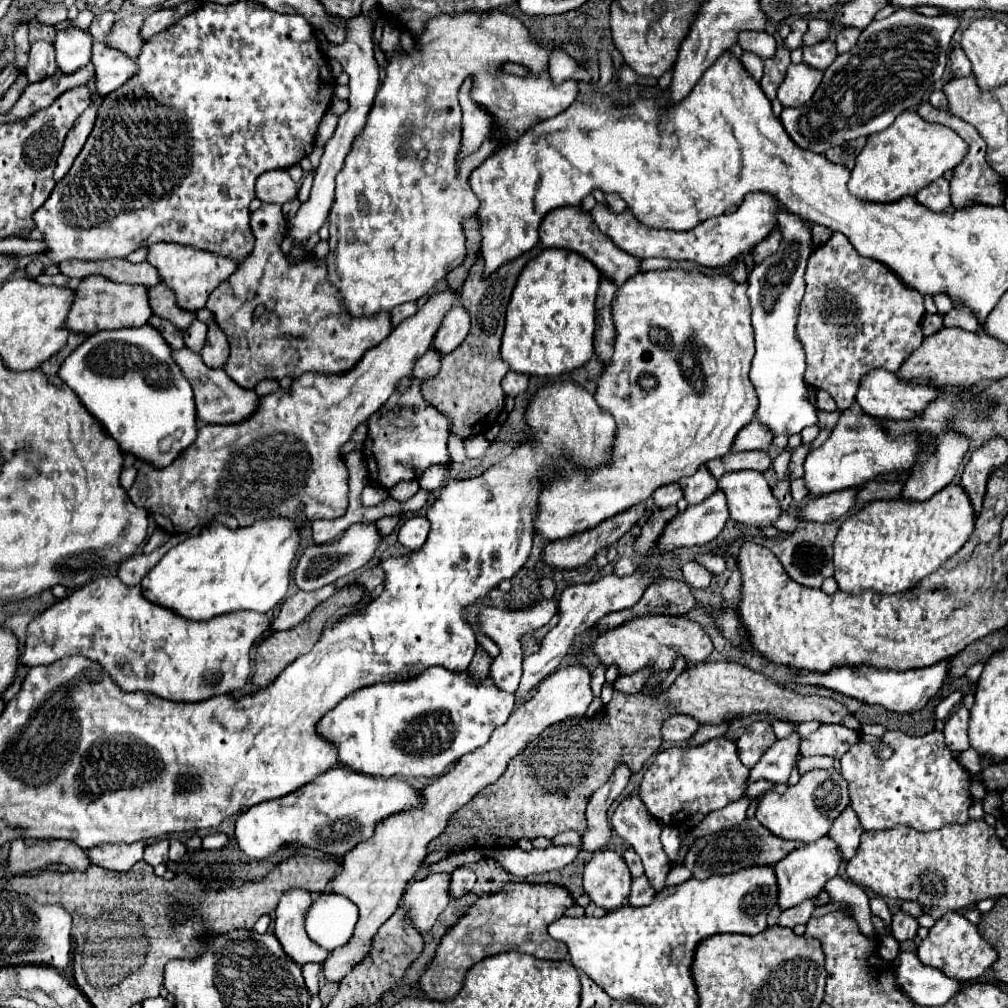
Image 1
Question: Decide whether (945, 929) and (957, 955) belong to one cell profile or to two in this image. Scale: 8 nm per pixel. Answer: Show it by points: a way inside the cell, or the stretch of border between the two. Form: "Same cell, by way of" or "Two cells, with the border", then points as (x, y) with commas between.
Same cell, by way of (957, 940)

